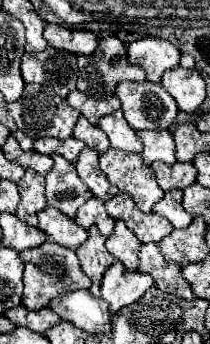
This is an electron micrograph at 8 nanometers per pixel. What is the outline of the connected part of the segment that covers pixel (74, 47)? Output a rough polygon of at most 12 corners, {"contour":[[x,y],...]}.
{"contour":[[63,25],[45,27],[45,39],[55,49],[91,55],[97,35]]}

